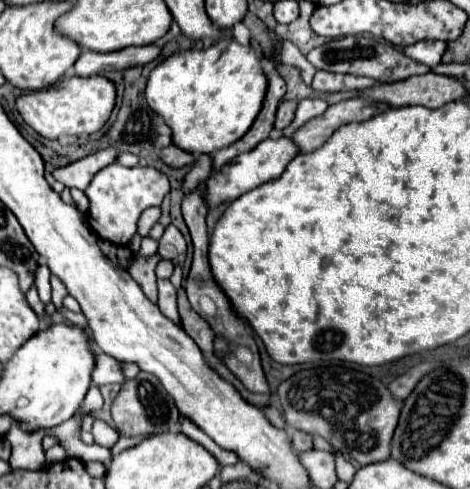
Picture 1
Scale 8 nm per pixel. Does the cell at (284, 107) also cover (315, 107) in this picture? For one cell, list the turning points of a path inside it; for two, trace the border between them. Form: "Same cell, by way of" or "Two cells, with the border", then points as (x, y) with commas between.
Two cells, with the border (283, 131), (285, 128), (287, 128), (287, 126), (290, 126), (291, 122), (293, 122), (293, 120), (295, 119), (298, 101)

